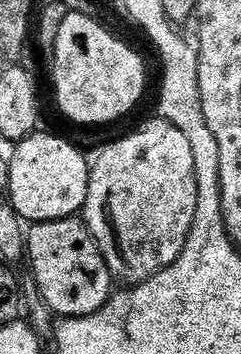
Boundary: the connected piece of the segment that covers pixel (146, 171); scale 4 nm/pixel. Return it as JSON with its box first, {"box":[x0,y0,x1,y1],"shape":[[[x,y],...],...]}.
{"box":[83,119,199,287],"shape":[[[164,119],[156,120],[149,121],[146,125],[139,126],[134,133],[129,133],[126,137],[121,137],[118,141],[111,142],[98,155],[97,162],[95,160],[92,162],[89,171],[86,203],[83,208],[85,226],[91,231],[99,251],[107,263],[107,267],[112,271],[114,278],[118,282],[126,281],[123,283],[129,287],[148,280],[149,277],[153,277],[156,273],[163,271],[168,265],[175,263],[175,259],[179,259],[179,255],[187,243],[187,235],[191,231],[191,223],[195,223],[195,207],[199,203],[199,187],[195,183],[195,155],[191,155],[191,143],[187,140],[187,135],[183,135],[183,131],[179,131],[179,127],[175,127],[170,121]]]}

